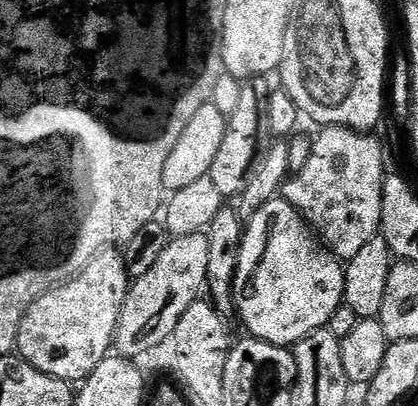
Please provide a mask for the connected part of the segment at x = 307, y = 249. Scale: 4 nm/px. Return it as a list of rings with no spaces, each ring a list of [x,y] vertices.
[[[282,198],[265,202],[265,206],[261,206],[261,210],[254,212],[246,221],[243,229],[243,241],[235,271],[237,314],[243,318],[244,326],[251,331],[248,333],[254,339],[294,346],[301,338],[313,334],[317,329],[328,327],[338,308],[345,304],[344,271],[339,257],[321,243],[311,225],[304,220],[302,212]]]

